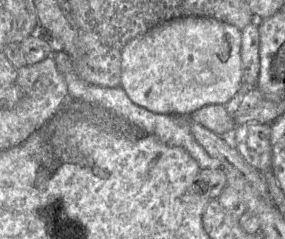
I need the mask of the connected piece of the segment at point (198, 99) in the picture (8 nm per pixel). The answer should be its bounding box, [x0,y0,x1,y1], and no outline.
[121,17,242,116]

